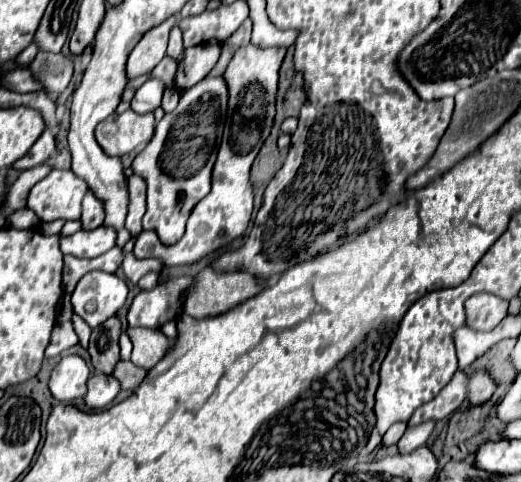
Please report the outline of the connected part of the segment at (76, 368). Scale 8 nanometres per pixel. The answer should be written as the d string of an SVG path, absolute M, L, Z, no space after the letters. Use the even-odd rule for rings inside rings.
M67 355L53 369L49 389L53 397L59 401L77 399L87 393L87 377L89 377L87 361L79 355Z

